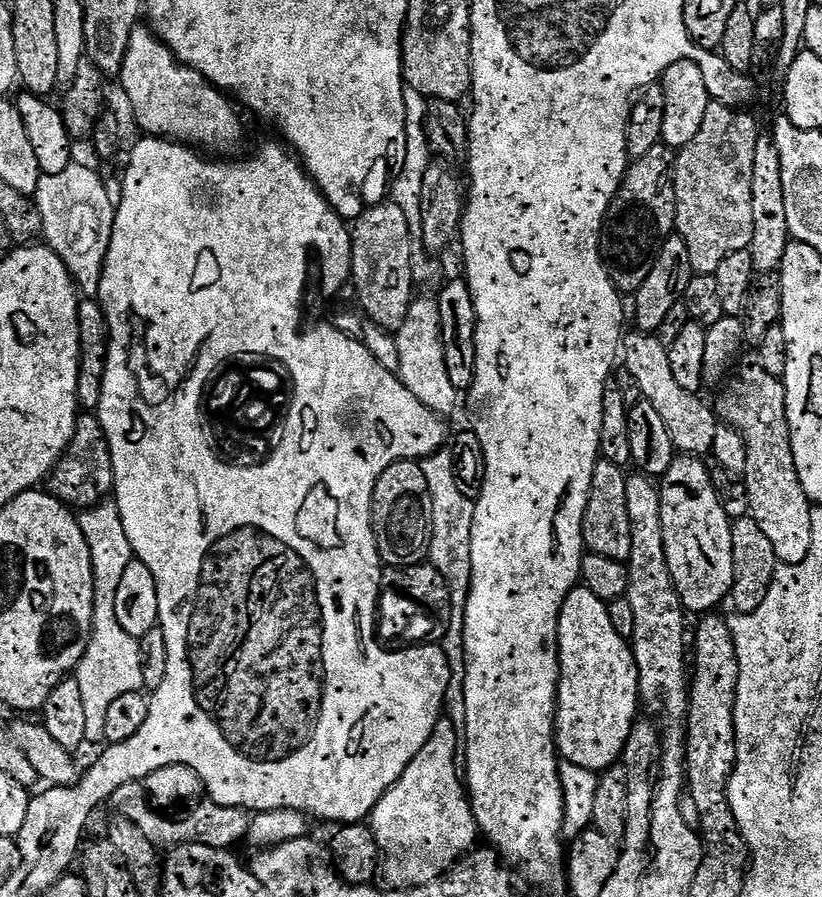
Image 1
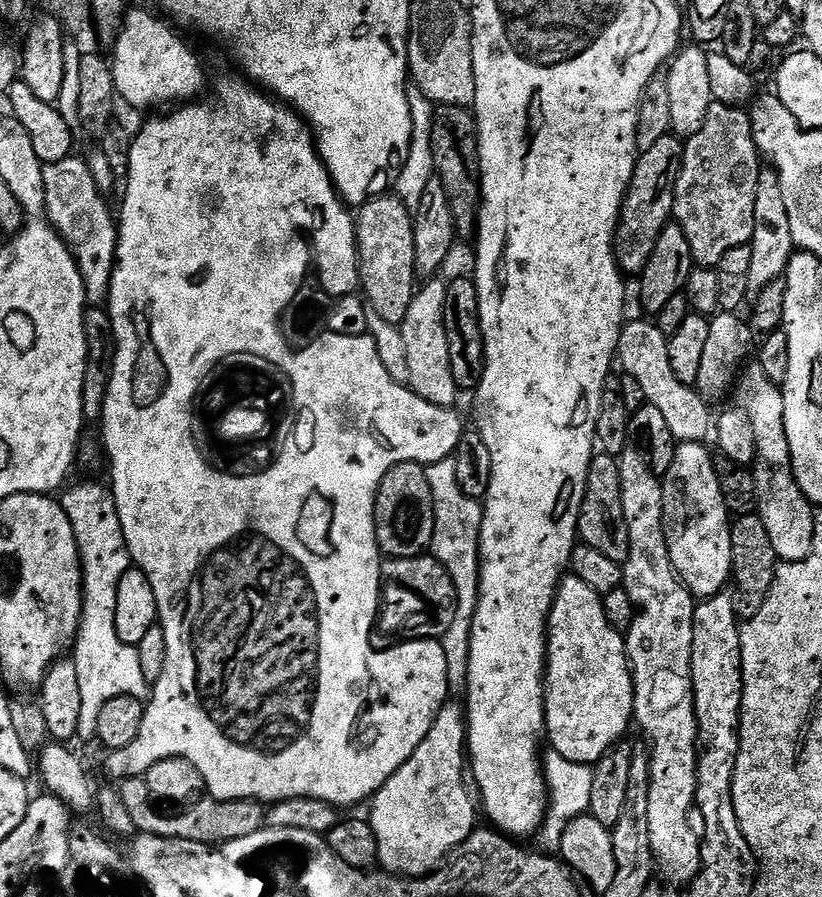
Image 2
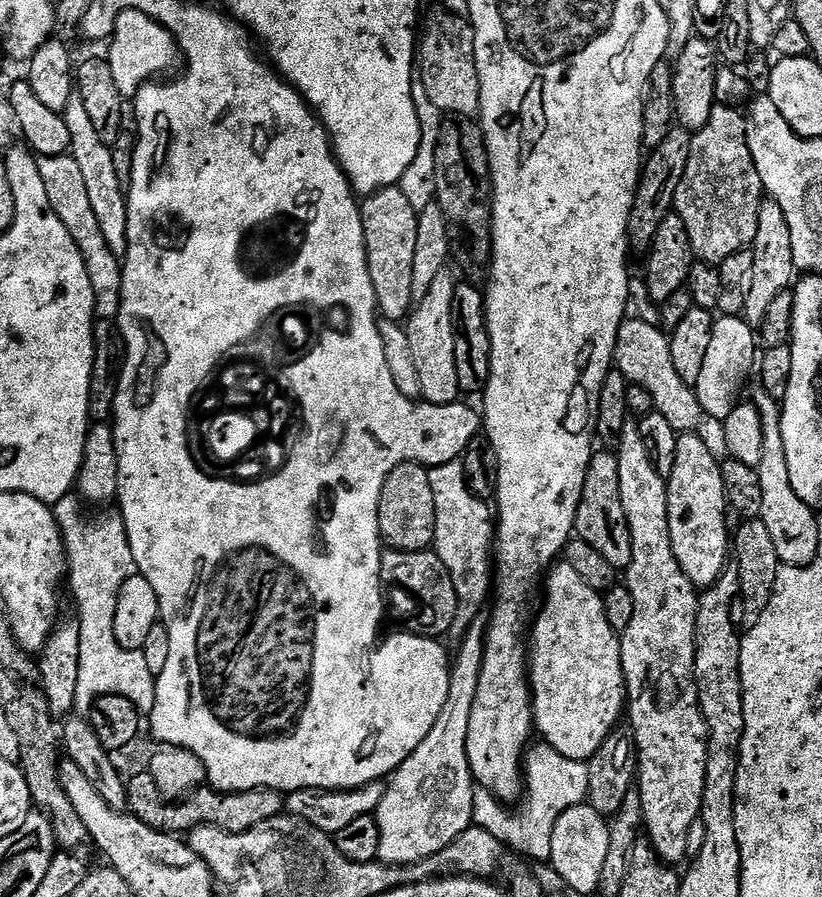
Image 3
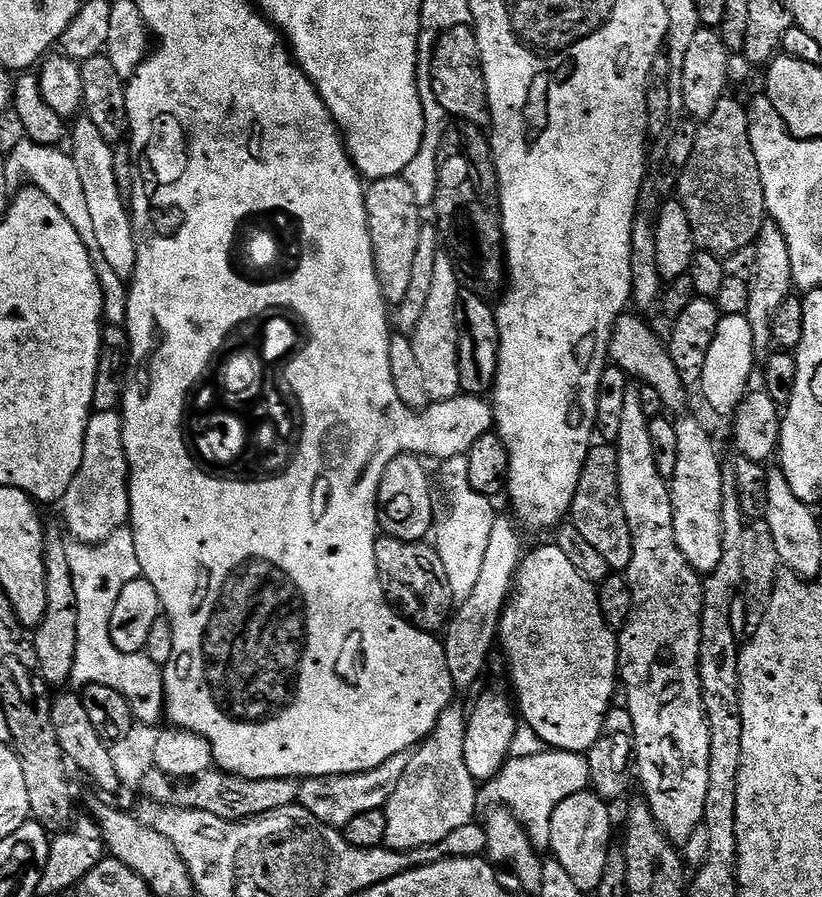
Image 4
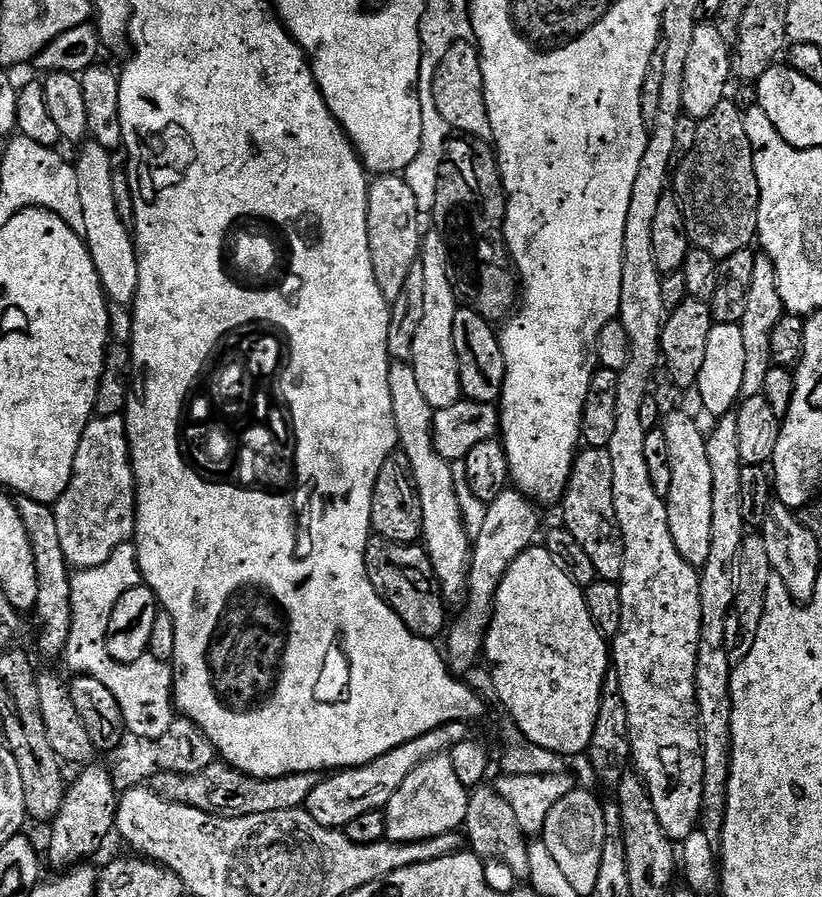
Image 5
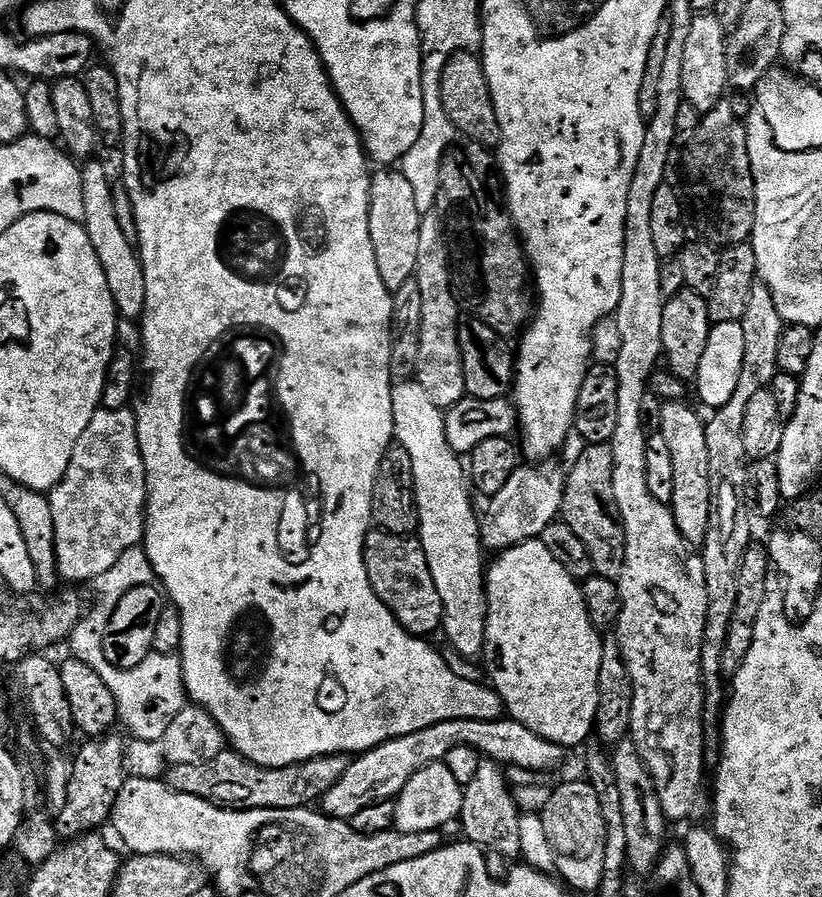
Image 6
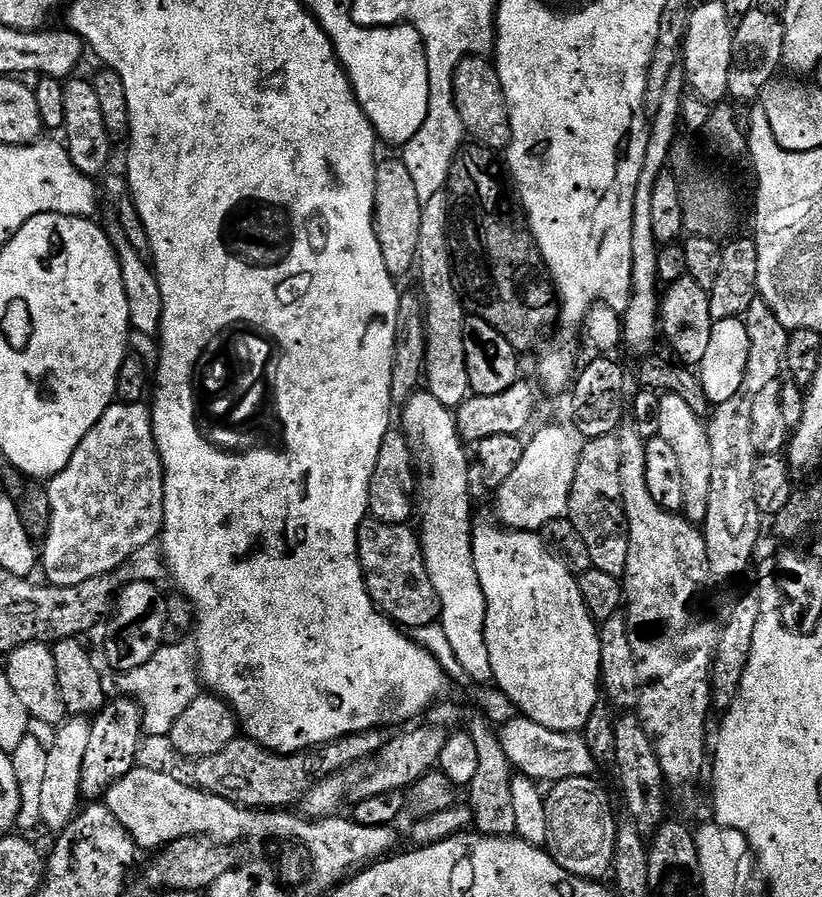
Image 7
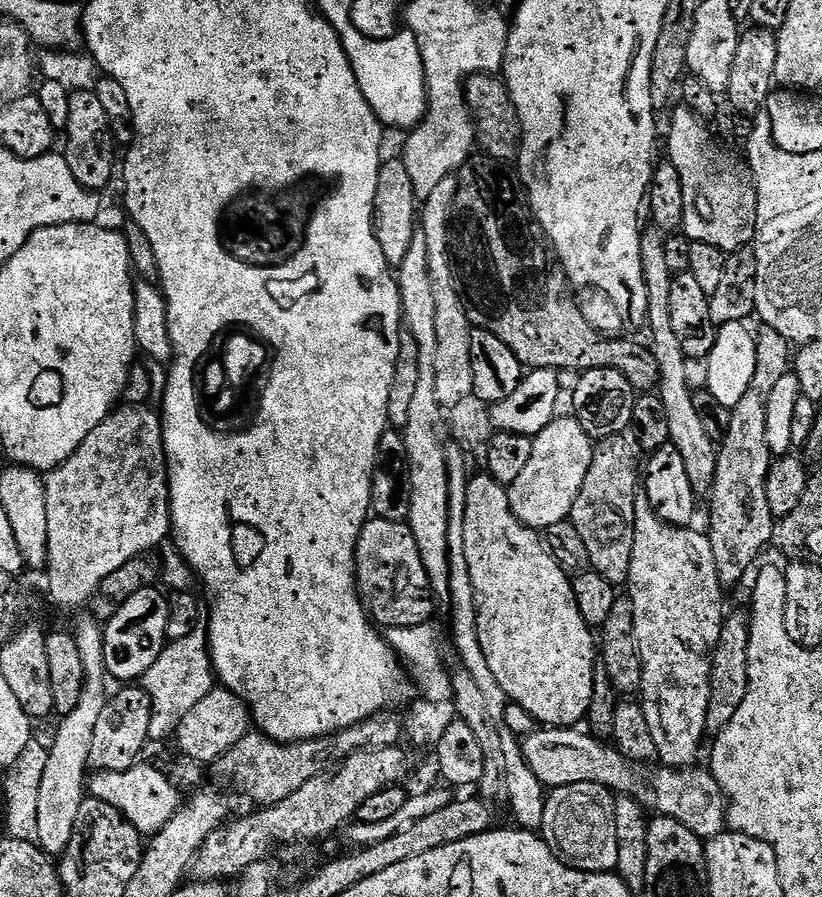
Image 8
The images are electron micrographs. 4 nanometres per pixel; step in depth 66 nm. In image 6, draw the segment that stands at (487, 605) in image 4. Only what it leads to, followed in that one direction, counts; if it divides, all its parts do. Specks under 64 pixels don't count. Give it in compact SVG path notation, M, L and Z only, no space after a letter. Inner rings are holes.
M540 462L535 466L528 466L532 468L524 468L524 466L517 466L514 471L510 474L509 481L506 482L502 490L499 490L498 494L494 494L487 501L488 504L488 513L483 513L481 522L480 522L480 542L484 545L485 549L489 553L499 554L501 552L505 552L508 548L513 548L514 546L518 546L519 544L524 544L527 540L535 540L537 539L544 531L546 530L546 526L550 526L554 523L554 521L561 515L562 509L564 507L564 482L566 479L565 469L562 467L559 468L558 465L552 464L556 462Z

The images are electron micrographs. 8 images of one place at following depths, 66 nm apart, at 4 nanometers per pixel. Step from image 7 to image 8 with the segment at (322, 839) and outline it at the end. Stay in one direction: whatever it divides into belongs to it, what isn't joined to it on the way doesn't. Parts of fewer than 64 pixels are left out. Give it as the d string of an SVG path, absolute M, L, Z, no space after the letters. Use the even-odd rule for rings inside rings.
M137 762L125 772L98 772L87 781L86 788L91 799L114 806L114 810L118 810L140 831L141 837L151 838L164 829L166 822L170 822L172 815L182 807L181 789L175 784L176 789L158 769L151 763Z

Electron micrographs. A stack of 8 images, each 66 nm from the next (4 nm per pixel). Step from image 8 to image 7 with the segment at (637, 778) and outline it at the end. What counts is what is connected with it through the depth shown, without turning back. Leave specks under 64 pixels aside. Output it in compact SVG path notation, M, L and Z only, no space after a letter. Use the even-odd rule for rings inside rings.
M527 718L511 720L499 729L498 737L506 758L519 775L530 778L544 786L560 784L570 778L591 777L598 768L590 754L583 735L567 732L551 732Z

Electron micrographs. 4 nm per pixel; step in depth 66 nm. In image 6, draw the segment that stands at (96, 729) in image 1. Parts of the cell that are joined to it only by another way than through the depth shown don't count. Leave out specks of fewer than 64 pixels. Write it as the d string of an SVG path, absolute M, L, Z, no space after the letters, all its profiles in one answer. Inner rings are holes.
M137 546L126 550L106 574L102 574L97 580L91 581L90 588L96 597L85 611L84 616L74 626L70 637L72 644L71 655L77 660L86 662L90 670L94 670L110 686L110 694L116 699L116 711L122 724L125 724L132 736L137 740L163 741L166 730L170 730L170 722L182 714L185 705L155 704L152 700L180 700L188 696L187 684L184 681L184 670L176 658L149 658L138 662L133 668L116 668L106 658L104 653L104 634L108 630L108 623L122 599L125 592L134 590L143 584L156 584L156 571L150 566L150 558L145 554L143 547Z

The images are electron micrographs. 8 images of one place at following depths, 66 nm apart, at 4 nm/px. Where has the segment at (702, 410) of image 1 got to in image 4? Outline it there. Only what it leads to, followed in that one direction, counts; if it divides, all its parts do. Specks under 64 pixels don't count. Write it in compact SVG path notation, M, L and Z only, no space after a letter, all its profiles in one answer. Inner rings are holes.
M631 314L616 317L616 325L610 329L608 338L608 354L611 363L628 373L629 377L641 380L653 388L652 392L665 409L668 408L675 414L685 411L688 404L689 389L678 378L678 370L674 370L674 362L670 358L665 341L660 340L648 328L640 325L640 320ZM684 408L684 409L683 409Z

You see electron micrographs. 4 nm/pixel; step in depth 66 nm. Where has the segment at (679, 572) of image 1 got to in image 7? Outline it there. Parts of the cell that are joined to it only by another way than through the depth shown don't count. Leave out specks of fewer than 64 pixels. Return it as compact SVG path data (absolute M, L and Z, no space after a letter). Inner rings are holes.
M671 394L660 396L658 406L660 437L673 448L675 456L678 457L678 467L682 474L682 502L684 507L682 515L689 524L693 526L703 525L708 509L710 498L710 474L712 463L710 462L710 438L705 421L682 398Z

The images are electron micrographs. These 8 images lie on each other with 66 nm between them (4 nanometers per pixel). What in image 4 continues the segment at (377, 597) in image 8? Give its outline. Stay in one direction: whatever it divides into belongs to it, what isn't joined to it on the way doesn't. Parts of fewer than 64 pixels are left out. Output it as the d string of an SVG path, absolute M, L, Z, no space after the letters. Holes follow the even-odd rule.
M381 535L376 541L374 558L384 595L403 613L408 623L423 632L439 633L452 618L454 601L435 547L428 542L411 544Z

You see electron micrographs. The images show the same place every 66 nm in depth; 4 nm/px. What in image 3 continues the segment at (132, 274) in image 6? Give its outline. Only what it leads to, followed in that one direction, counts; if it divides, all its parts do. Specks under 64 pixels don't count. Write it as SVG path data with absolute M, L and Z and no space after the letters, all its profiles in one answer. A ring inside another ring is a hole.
M72 91L62 115L66 127L70 129L70 154L74 162L78 162L78 170L82 170L82 183L86 186L86 195L90 198L94 218L98 218L102 238L106 238L108 249L117 258L123 257L128 249L128 201L122 186L118 186L118 173L114 171L111 147L102 142L102 138L98 138L90 117L86 115L86 106L82 106L82 94Z

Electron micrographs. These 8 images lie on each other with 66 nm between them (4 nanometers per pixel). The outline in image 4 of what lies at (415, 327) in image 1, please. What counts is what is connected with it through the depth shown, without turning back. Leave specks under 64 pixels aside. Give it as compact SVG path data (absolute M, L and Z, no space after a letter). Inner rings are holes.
M441 254L434 258L434 279L422 319L410 337L414 355L418 361L422 383L426 386L429 401L445 404L448 400L461 395L460 371L458 370L458 330L456 329L456 304L462 295L462 280L453 257Z

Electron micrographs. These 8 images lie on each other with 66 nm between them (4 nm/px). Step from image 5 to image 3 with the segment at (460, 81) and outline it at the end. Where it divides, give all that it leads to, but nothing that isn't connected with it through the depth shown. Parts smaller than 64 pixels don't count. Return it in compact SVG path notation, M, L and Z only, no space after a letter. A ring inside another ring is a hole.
M447 10L432 12L423 17L422 31L418 36L418 80L424 83L428 100L440 112L452 118L476 118L480 114L480 79L474 58L474 30L463 15Z

